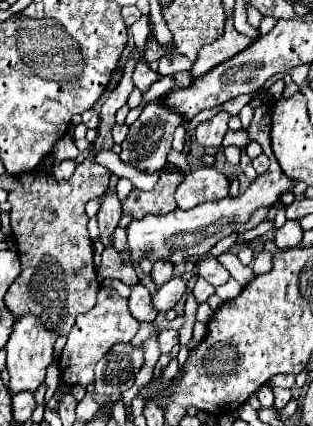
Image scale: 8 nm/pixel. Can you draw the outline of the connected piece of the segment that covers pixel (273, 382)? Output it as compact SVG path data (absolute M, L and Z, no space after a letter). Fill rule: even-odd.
M279 374L275 375L268 381L268 385L272 388L282 387L291 389L295 385L296 376L292 374Z

